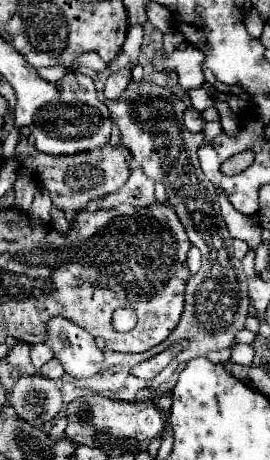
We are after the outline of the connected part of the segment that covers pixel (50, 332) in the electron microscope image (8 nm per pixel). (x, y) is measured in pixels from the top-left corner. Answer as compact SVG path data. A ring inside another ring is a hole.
M61 316L47 320L45 344L73 378L87 378L101 370L103 352L97 348L95 338Z

